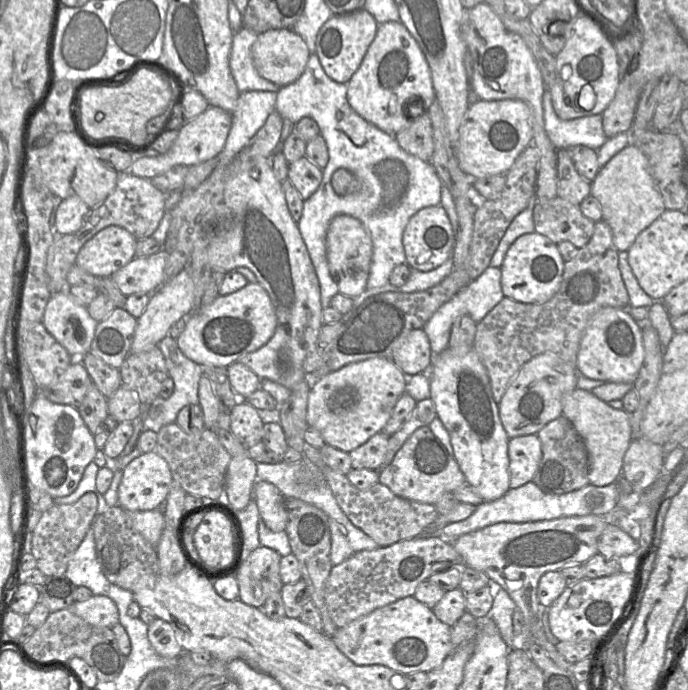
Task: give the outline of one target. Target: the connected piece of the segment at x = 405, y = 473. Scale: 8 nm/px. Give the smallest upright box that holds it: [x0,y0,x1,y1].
[379,426,467,504]

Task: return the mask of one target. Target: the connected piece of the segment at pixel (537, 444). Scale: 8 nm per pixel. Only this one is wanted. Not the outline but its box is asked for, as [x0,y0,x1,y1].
[508,434,542,488]

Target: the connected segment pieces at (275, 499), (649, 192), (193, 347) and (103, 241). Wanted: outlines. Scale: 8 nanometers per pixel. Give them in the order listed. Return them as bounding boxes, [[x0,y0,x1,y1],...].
[[254,479,288,532],[590,144,666,252],[177,282,276,367],[75,225,137,277]]

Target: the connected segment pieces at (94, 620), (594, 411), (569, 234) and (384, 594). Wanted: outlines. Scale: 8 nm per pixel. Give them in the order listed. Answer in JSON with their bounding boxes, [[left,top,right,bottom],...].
[[68,595,119,628],[562,388,632,486],[533,197,595,249],[324,535,465,628]]

